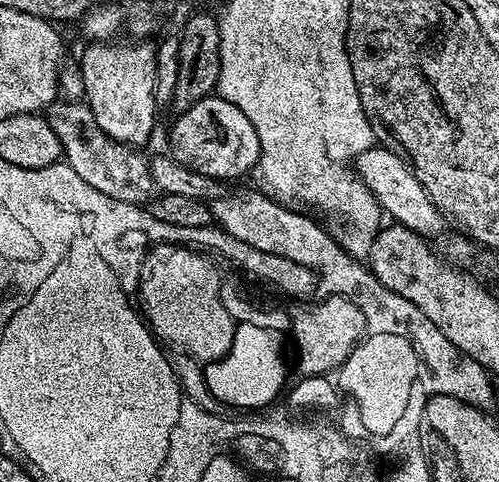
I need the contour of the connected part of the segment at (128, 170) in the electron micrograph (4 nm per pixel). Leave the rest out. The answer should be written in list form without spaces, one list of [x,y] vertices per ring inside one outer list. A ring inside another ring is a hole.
[[[56,100],[47,107],[45,117],[53,132],[57,132],[57,140],[61,140],[63,158],[67,165],[73,168],[73,172],[81,176],[81,180],[85,180],[87,184],[97,188],[99,192],[105,192],[105,196],[118,202],[138,206],[152,201],[156,188],[150,175],[148,155],[126,146],[124,142],[114,142],[99,127],[86,101]]]

